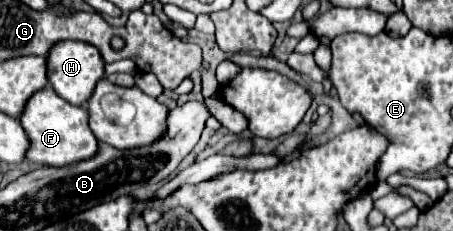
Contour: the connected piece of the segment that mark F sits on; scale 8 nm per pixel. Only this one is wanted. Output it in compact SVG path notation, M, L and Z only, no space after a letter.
M46 86L30 96L18 122L22 124L22 128L30 140L26 158L36 164L42 164L42 166L76 164L78 160L86 160L86 158L94 156L94 152L98 148L98 140L94 138L94 134L88 126L86 108L66 102L64 98L60 98L54 92L52 86Z

